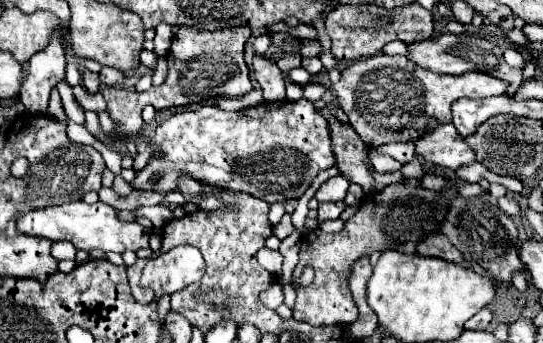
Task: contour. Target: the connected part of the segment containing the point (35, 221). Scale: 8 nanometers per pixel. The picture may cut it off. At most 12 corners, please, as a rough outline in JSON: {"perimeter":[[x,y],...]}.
{"perimeter":[[83,200],[21,214],[17,228],[87,252],[147,248],[151,230]]}

